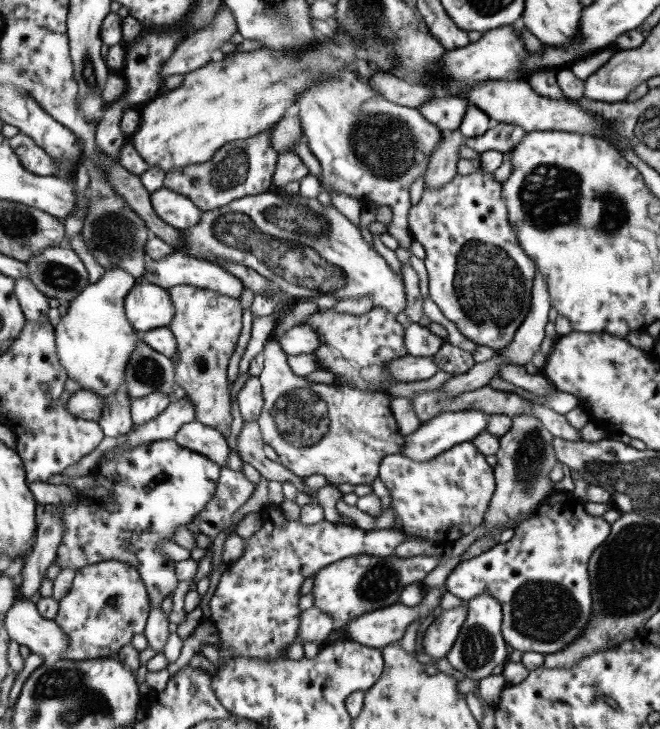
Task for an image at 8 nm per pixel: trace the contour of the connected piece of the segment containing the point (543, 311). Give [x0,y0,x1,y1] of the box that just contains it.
[500,270,551,366]

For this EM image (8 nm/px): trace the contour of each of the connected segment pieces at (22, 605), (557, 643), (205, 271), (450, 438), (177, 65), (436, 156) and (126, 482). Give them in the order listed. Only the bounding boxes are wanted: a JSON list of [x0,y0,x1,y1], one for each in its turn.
[[3,598,69,661],[444,492,610,653],[142,250,245,299],[399,409,486,462],[157,6,237,84],[423,130,464,187],[53,439,221,607]]

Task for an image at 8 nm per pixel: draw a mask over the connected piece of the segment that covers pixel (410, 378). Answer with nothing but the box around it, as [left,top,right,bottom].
[387,354,437,382]

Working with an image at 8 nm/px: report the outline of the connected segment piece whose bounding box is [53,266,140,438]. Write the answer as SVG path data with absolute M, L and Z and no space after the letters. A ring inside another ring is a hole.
M121 267L104 269L97 282L83 287L73 300L67 302L65 316L61 316L53 326L55 353L59 365L65 369L67 379L75 379L81 389L93 391L103 397L102 414L96 422L103 436L109 438L129 433L133 424L129 411L131 398L127 396L123 380L123 367L129 359L131 349L135 347L135 341L140 338L140 333L133 330L123 310L125 295L133 285L135 277L127 274Z

